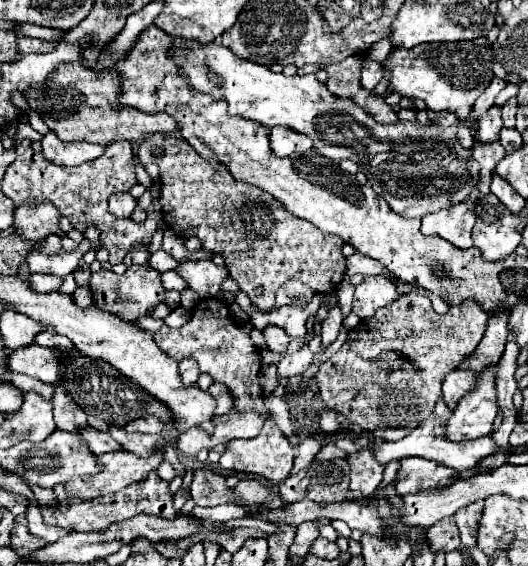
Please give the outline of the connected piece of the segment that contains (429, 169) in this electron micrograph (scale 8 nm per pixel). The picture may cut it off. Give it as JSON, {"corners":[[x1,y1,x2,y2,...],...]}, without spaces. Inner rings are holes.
{"corners":[[174,38,168,56,180,66,180,72,186,74,186,80,194,90,226,100,230,114,244,116,264,126,288,126,312,138,314,148,322,156,334,162,342,158,354,160,370,180,368,184,374,186,374,192,382,196,398,216,406,218,422,218,466,200,480,178,480,166,472,158,472,150,458,144,454,128,458,128,458,124,470,128,506,86,506,80,494,78,474,102,470,118,458,120,450,128,422,126,416,120,378,124,352,100,334,96,314,74,276,74,262,64,250,64,250,60,234,56,234,52,218,42,202,44,196,40]]}

